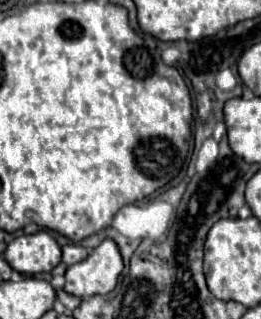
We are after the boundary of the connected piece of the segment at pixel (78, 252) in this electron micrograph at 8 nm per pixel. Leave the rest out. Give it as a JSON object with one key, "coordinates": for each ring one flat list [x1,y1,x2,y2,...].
{"coordinates":[[67,244,67,246,63,246,63,262,67,266,77,264,77,262,85,260,87,256,89,256,89,252,81,244]]}

